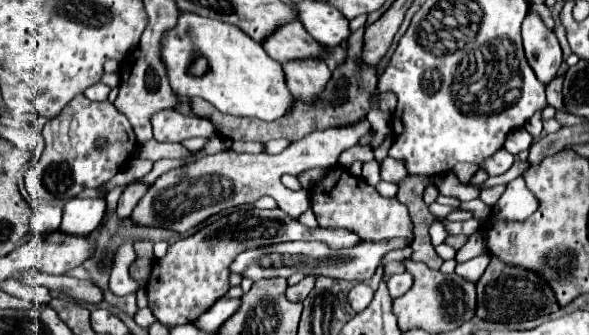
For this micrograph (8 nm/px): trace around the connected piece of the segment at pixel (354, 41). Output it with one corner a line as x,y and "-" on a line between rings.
360,27
358,31
354,31
348,39
348,57
346,61
332,73
330,83
326,85
324,97
320,99
320,105
304,105
302,101
296,101
296,109
292,113
288,113
288,117
282,117
280,121
272,121
272,123
264,123
260,119
250,119
250,117
228,117
224,113
220,113
218,109
212,109
212,105
208,105
204,99
194,99
194,113
208,117
210,121
214,121
218,125
218,131
222,131
224,137
230,139
242,139
242,141
270,141
270,139
288,139
288,141
296,141
306,137
312,131
320,131
320,129
330,129
330,127
350,127
352,121
358,123
362,121
368,111
372,109
374,101
378,101
380,111
384,113
392,113
394,105
396,105
396,95
394,93
380,93
374,95
376,91
376,83
378,83
378,75
376,69
370,65
364,65
362,61
362,45
364,45
364,27

